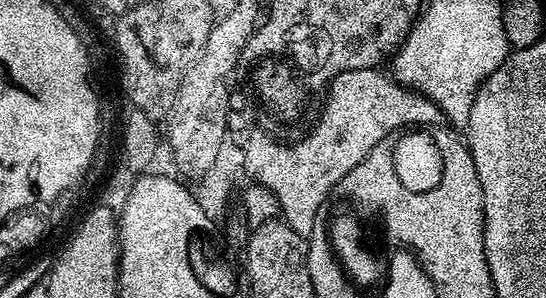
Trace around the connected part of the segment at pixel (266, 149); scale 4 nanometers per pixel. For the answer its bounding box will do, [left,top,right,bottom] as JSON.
[247,68,445,238]

